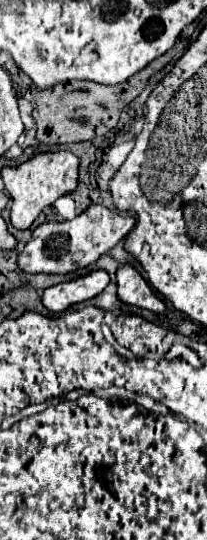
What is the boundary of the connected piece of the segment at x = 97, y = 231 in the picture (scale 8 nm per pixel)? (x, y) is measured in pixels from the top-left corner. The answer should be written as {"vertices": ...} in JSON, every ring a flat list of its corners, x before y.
{"vertices":[[90,205,84,213,74,217,72,221,46,221,38,225,32,233,32,239,18,253,18,269,22,273,50,273,50,275,66,275,78,269,84,269,98,261,98,257,106,255,118,241,122,241,134,227,134,217,118,213,114,209,106,209,102,205]]}

